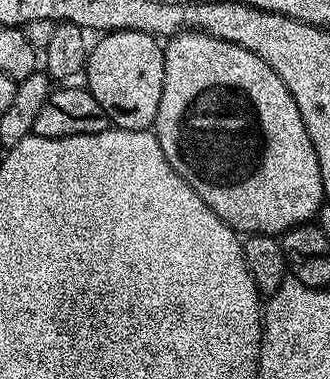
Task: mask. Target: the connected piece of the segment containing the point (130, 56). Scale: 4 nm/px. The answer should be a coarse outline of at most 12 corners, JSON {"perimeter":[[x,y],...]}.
{"perimeter":[[118,29],[90,48],[90,95],[118,129],[157,120],[165,51]]}

